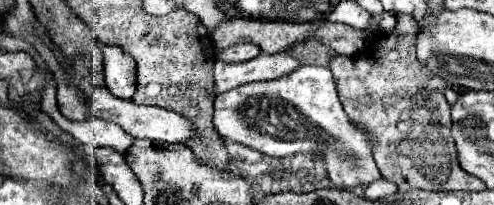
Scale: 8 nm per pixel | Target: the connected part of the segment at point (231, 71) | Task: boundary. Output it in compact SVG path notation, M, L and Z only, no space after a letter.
M286 52L280 54L260 54L258 58L252 58L250 62L240 64L228 64L222 60L216 60L214 64L214 90L226 92L234 86L242 86L248 82L260 82L260 80L278 80L290 72L294 72L300 66L296 58L292 58Z

